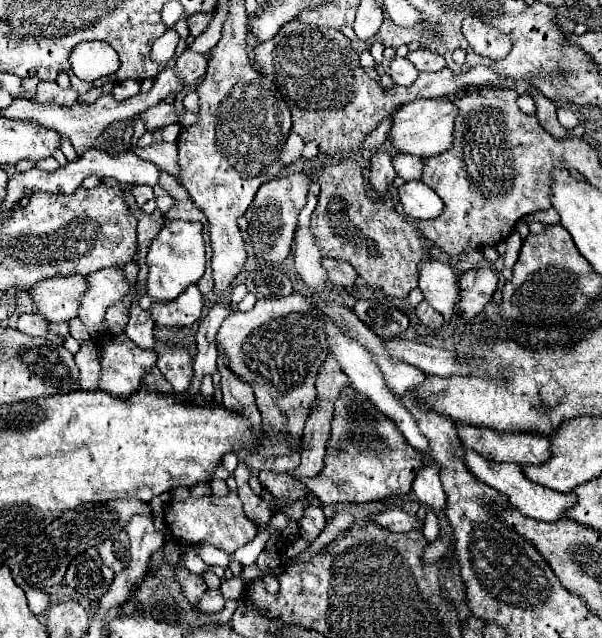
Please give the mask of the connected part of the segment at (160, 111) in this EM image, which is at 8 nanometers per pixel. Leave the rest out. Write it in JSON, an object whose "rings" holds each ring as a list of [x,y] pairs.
{"rings":[[[160,102],[160,104],[144,110],[142,114],[138,114],[138,118],[144,122],[146,130],[150,130],[150,132],[178,122],[178,114],[174,112],[174,104],[170,104],[170,102]]]}

